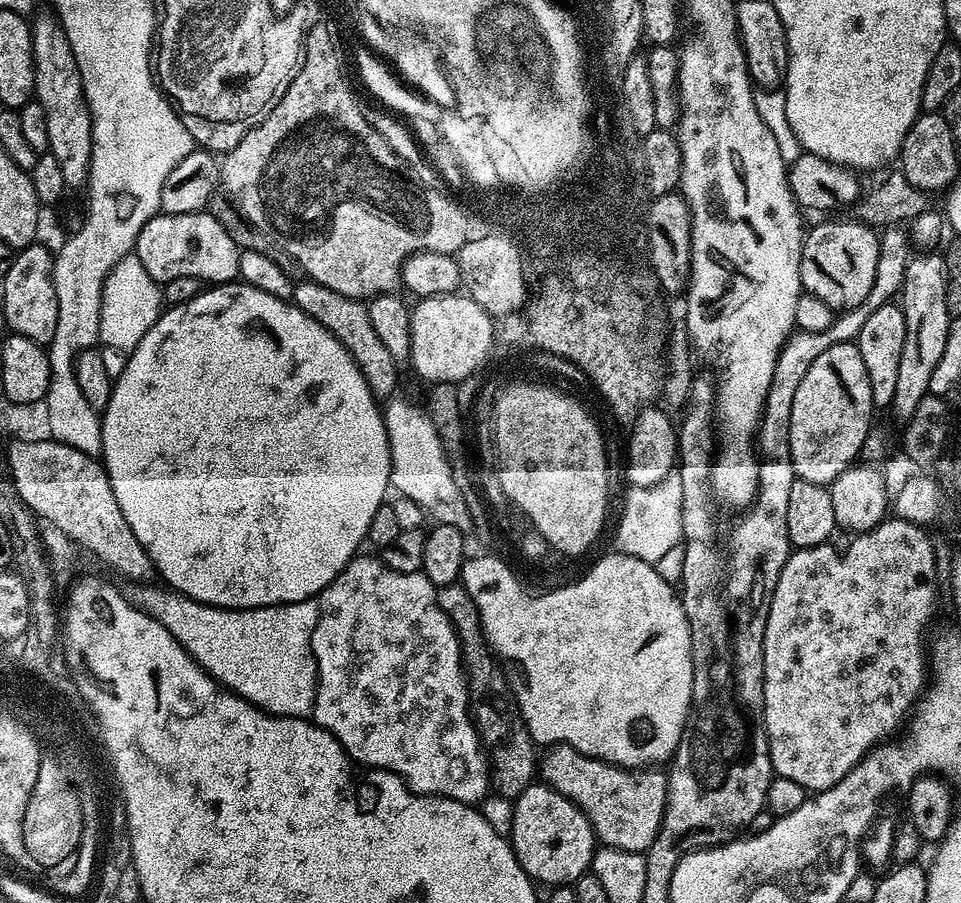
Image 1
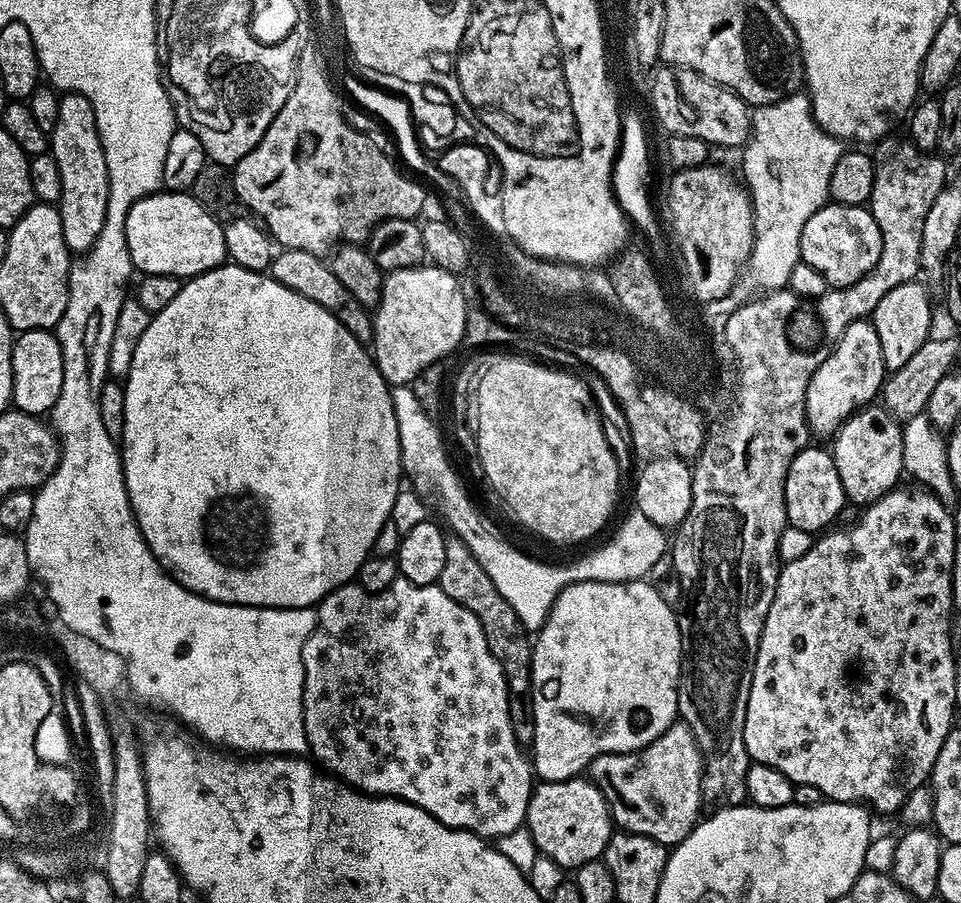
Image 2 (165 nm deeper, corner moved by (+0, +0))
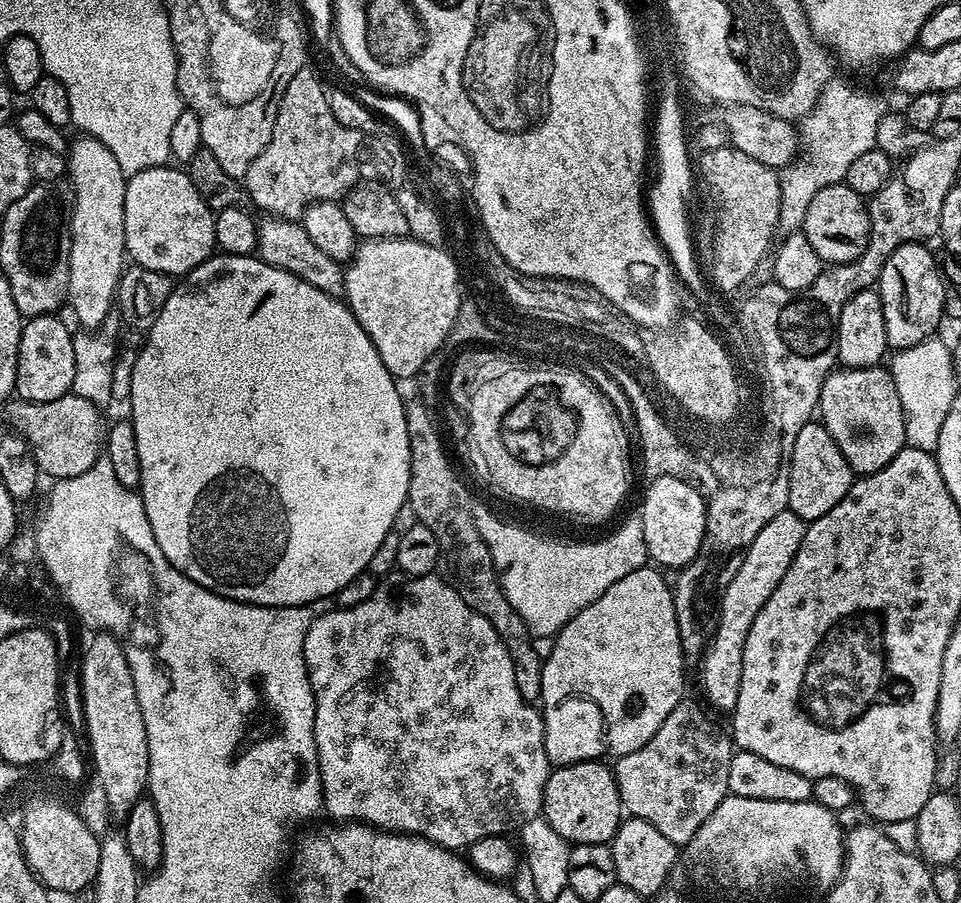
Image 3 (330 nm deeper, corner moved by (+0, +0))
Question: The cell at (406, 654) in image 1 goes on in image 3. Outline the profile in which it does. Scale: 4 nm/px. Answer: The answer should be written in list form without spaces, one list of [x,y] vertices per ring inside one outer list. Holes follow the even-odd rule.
[[[429,574],[427,576],[409,576],[400,578],[397,584],[381,583],[377,587],[376,593],[370,598],[366,598],[366,602],[362,602],[353,608],[333,607],[333,612],[324,612],[313,619],[310,630],[306,634],[306,642],[304,643],[304,661],[308,667],[308,677],[312,683],[312,693],[316,699],[316,713],[314,714],[314,742],[316,743],[316,753],[318,754],[318,766],[320,767],[320,785],[324,791],[323,811],[332,815],[331,819],[336,822],[359,822],[367,824],[373,828],[381,829],[385,832],[398,832],[401,834],[411,834],[413,836],[422,836],[426,840],[431,840],[433,844],[439,844],[440,847],[449,850],[464,850],[469,844],[478,842],[487,836],[502,836],[512,834],[519,830],[528,820],[533,820],[536,816],[541,815],[544,807],[544,784],[548,781],[548,773],[550,771],[550,761],[546,754],[546,746],[544,745],[544,718],[539,711],[536,712],[531,703],[522,698],[522,694],[518,694],[518,682],[514,682],[514,666],[510,654],[506,650],[504,643],[498,638],[498,634],[494,630],[494,626],[490,626],[490,622],[486,622],[486,618],[482,618],[482,614],[478,614],[474,610],[470,610],[470,606],[466,606],[466,602],[462,602],[462,598],[452,587],[447,584],[439,575]]]

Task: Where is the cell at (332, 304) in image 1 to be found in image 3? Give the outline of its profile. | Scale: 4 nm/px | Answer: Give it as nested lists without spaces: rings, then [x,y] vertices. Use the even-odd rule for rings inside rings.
[[[265,215],[263,219],[258,224],[258,242],[255,250],[255,255],[259,260],[278,270],[286,270],[302,278],[302,282],[310,282],[310,286],[322,290],[322,294],[337,298],[343,297],[345,265],[339,260],[328,257],[313,242],[310,234],[306,234],[303,223],[283,220],[281,216]]]

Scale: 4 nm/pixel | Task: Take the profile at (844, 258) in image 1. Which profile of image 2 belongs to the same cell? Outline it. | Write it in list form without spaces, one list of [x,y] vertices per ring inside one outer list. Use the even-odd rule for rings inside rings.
[[[829,202],[818,214],[810,217],[802,230],[803,263],[814,266],[832,288],[845,288],[862,278],[878,262],[882,254],[882,234],[871,211],[864,206],[850,206]]]

